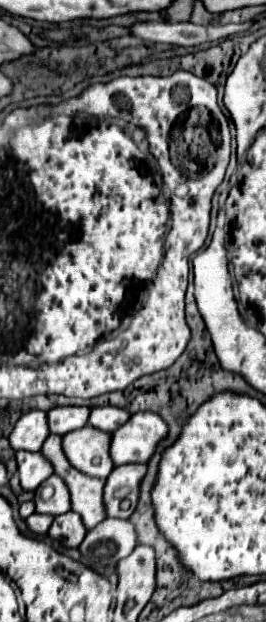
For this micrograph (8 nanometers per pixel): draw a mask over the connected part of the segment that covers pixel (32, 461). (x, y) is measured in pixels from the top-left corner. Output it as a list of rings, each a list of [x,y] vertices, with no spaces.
[[[18,451],[16,461],[18,461],[20,483],[26,491],[36,491],[38,485],[54,473],[54,467],[50,467],[50,461],[46,461],[42,453]]]

